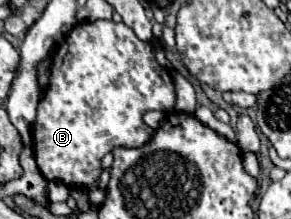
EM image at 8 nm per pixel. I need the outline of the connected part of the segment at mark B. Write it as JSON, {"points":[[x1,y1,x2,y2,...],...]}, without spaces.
{"points":[[106,19,74,25,66,41,54,53,50,83,38,105,34,125,34,157,42,177,46,181,58,181,66,187,84,187,88,191,96,189,102,173,102,157,114,147,146,145,152,139,154,129,144,123,144,113,172,109,174,103,176,91,170,73,156,63,152,45,136,39,130,27]]}

